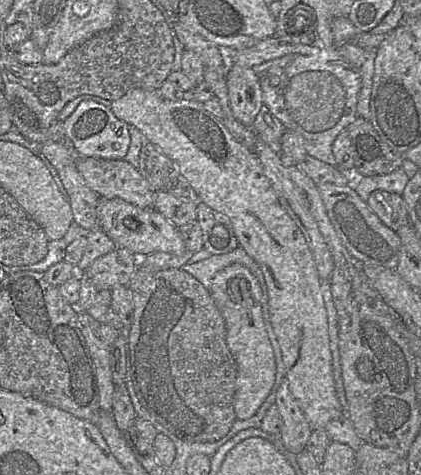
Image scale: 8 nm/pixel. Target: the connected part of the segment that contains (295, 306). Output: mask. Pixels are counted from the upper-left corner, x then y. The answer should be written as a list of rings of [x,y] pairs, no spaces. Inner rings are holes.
[[[136,88],[113,101],[109,108],[119,120],[135,126],[146,142],[153,144],[178,164],[180,175],[194,189],[199,202],[230,220],[239,247],[258,264],[263,273],[267,285],[270,322],[281,349],[289,391],[312,431],[323,430],[330,421],[345,414],[335,389],[328,317],[321,294],[321,278],[313,255],[302,231],[280,205],[256,154],[237,142],[222,119],[207,112],[202,104],[188,98],[171,101],[162,98],[157,90]]]

